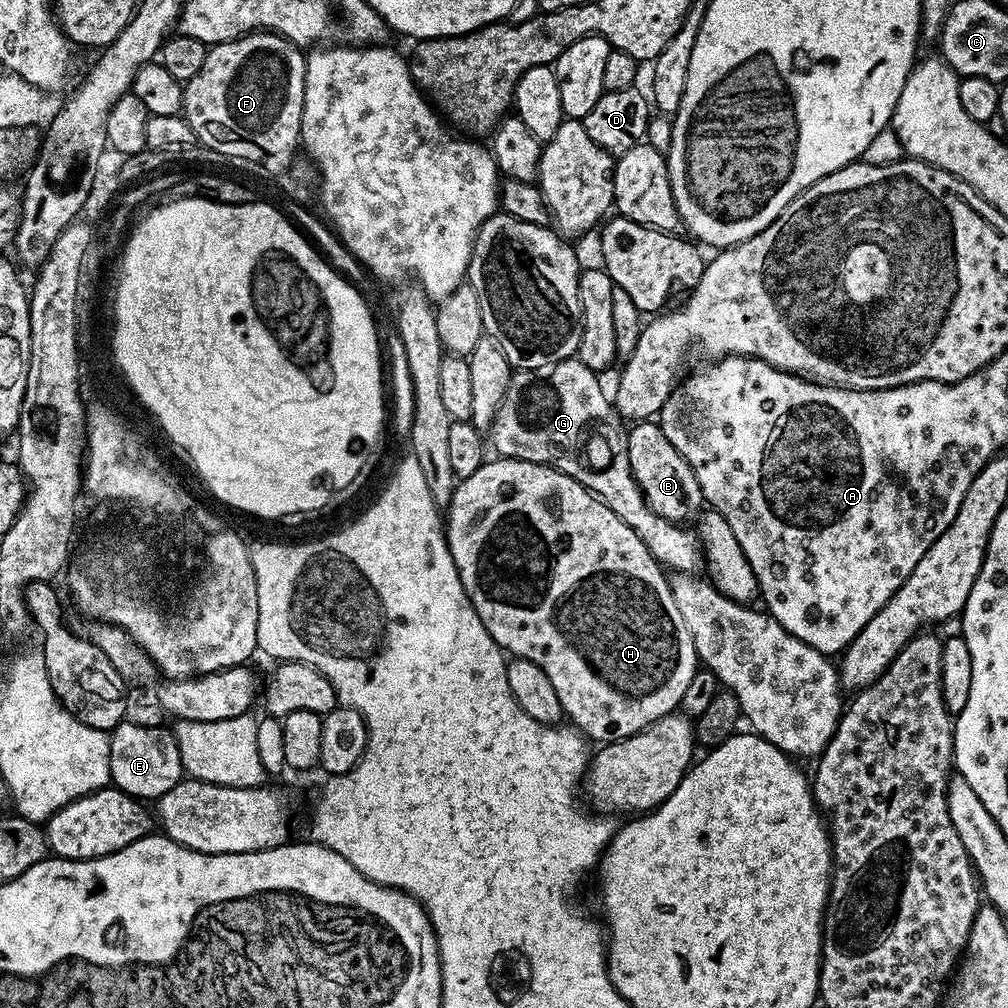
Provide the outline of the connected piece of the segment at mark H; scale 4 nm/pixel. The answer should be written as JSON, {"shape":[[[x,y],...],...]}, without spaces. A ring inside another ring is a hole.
{"shape":[[[507,458],[495,459],[489,459],[478,470],[474,470],[470,478],[457,483],[452,500],[446,509],[448,549],[454,558],[454,566],[458,570],[462,586],[478,618],[482,618],[482,626],[486,626],[490,638],[494,638],[496,645],[509,657],[530,658],[538,662],[542,670],[546,670],[546,678],[550,678],[554,691],[558,693],[558,702],[562,702],[565,717],[589,741],[621,740],[642,731],[658,718],[677,711],[687,686],[697,672],[698,659],[694,641],[690,638],[690,631],[687,630],[675,605],[669,577],[660,561],[652,557],[650,550],[644,545],[642,538],[638,538],[632,527],[622,522],[622,518],[618,518],[618,514],[614,514],[614,510],[610,510],[600,497],[592,495],[574,478],[562,474],[557,468],[547,468],[544,464]]]}

